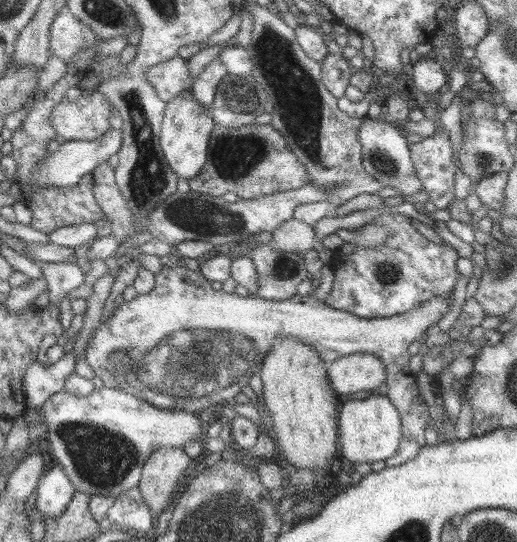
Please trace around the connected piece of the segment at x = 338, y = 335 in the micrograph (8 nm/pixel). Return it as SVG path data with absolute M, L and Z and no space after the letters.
M161 265L161 269L154 274L153 287L147 293L137 294L131 301L124 301L104 323L95 328L95 332L88 338L84 360L94 375L101 379L103 387L121 389L157 409L174 409L202 415L206 422L210 422L220 418L230 421L235 416L236 412L231 406L234 403L233 397L241 391L243 385L247 385L249 377L257 372L263 356L267 354L271 342L277 336L293 336L295 340L303 340L315 349L325 365L335 358L367 353L377 357L385 367L385 397L399 414L401 435L413 438L421 447L425 443L423 432L430 417L419 395L415 374L409 371L410 356L407 354L407 347L447 314L449 307L450 299L434 297L413 307L407 313L363 319L342 310L332 309L311 295L295 293L284 301L268 301L258 299L255 295L241 297L234 293L214 290L210 282L195 271L183 266L170 268Z

